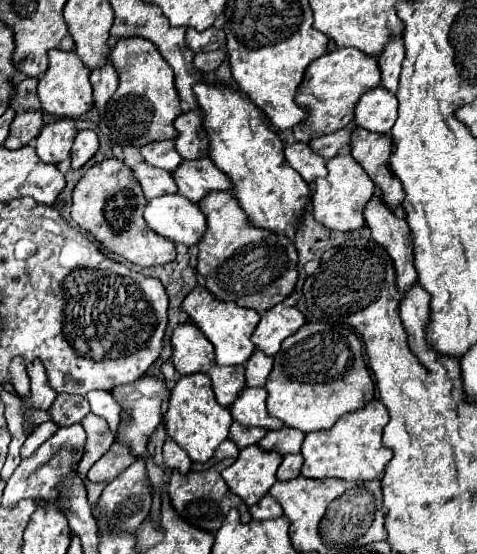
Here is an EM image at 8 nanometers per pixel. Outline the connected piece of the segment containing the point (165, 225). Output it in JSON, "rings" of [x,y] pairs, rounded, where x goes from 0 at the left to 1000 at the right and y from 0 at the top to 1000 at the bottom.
{"rings":[[[373,348],[310,363],[302,395],[331,424],[390,446],[415,442],[432,417],[432,392],[419,374]]]}

